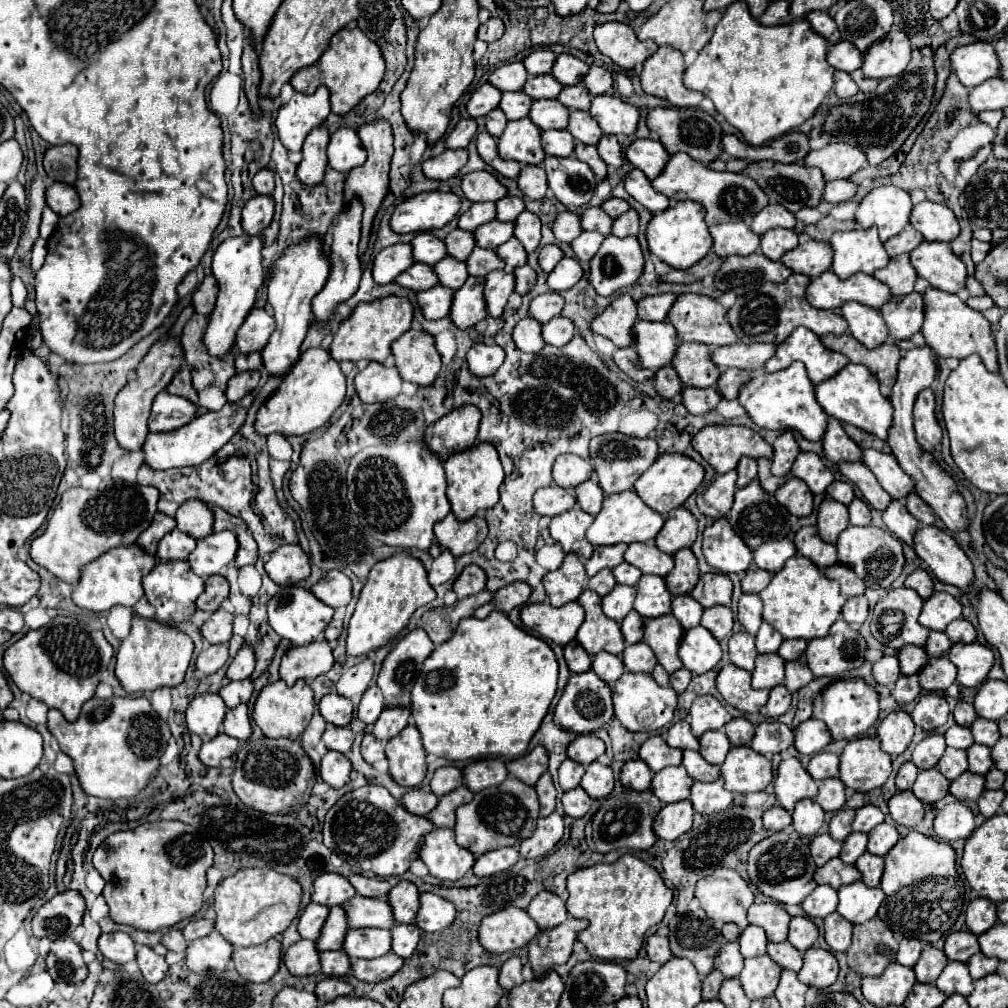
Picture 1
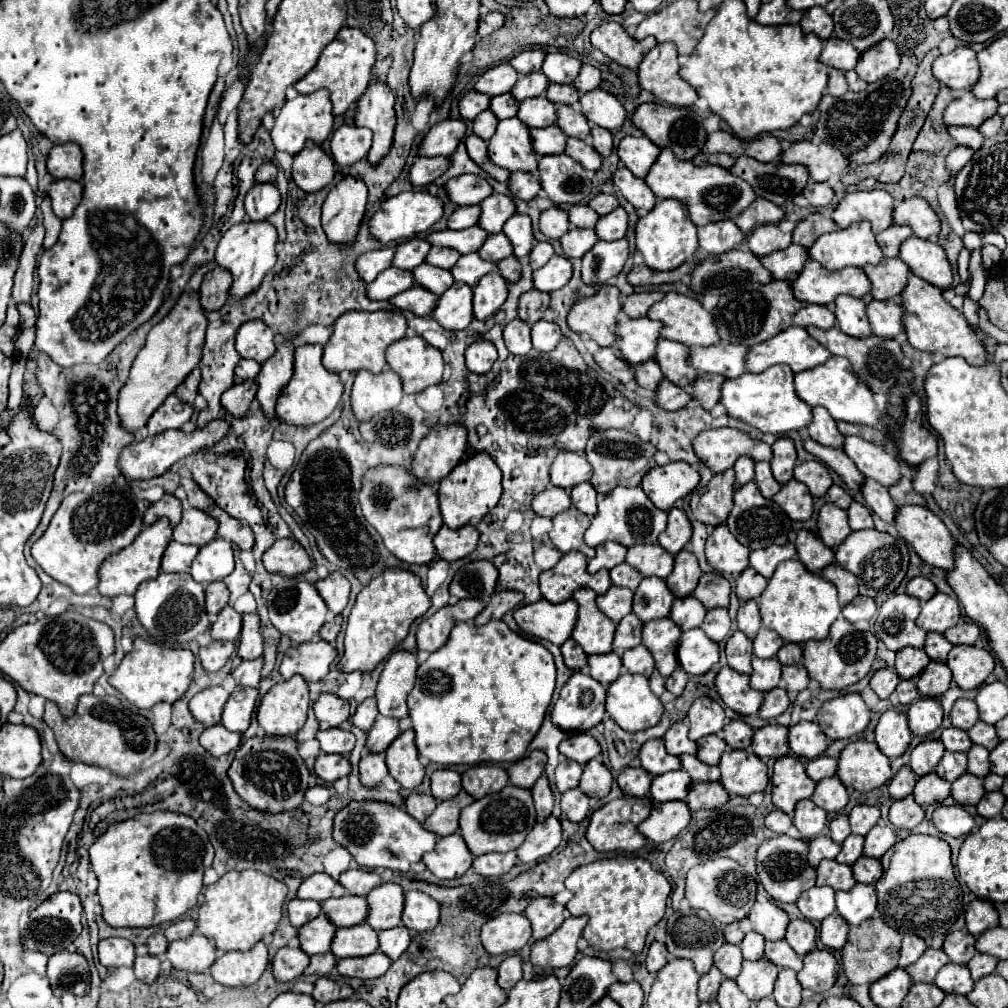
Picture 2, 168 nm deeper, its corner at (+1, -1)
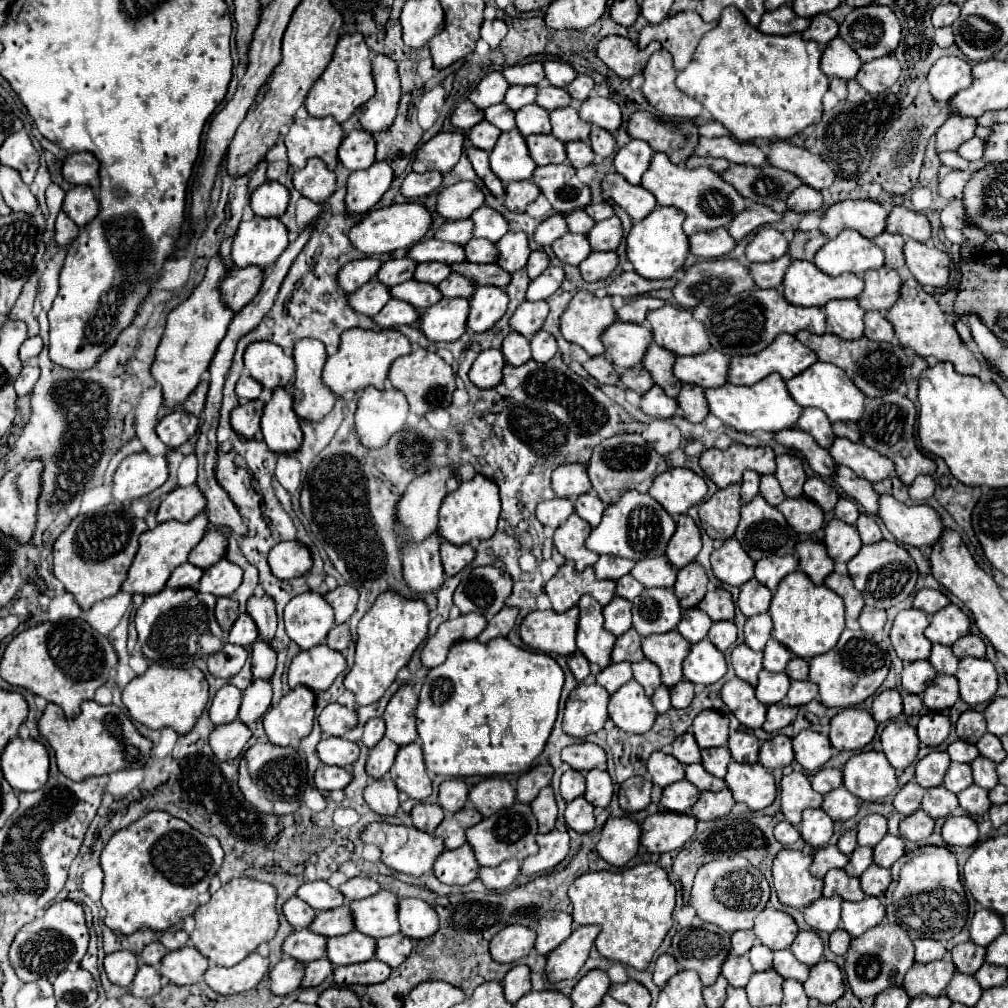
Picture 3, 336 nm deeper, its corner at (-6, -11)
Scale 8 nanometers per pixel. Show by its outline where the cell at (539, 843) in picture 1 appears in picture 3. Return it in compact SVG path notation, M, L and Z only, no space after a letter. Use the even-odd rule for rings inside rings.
M561 830L537 834L537 844L539 852L535 856L529 856L521 866L523 876L535 876L537 872L551 870L569 854L569 834Z

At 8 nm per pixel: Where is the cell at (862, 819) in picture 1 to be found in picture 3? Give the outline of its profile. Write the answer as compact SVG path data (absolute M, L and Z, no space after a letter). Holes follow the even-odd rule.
M869 814L869 816L859 820L859 826L857 826L857 842L859 842L859 846L875 848L877 842L881 842L885 834L887 834L887 820L883 816Z

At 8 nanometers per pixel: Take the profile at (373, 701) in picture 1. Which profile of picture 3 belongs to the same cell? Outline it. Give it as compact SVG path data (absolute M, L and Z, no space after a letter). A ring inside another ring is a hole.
M371 718L365 724L365 732L363 732L363 744L367 748L373 748L379 744L379 740L385 736L385 722L383 718Z

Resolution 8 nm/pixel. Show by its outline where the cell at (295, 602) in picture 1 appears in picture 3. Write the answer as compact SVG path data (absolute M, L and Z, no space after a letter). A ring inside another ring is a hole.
M317 592L299 594L285 606L285 630L301 650L323 644L333 626L333 610Z

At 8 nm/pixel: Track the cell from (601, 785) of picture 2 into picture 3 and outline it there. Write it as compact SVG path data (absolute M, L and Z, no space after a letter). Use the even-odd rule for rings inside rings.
M591 770L585 774L585 778L587 778L587 790L583 798L593 806L601 806L601 808L609 806L613 796L611 776L605 770Z

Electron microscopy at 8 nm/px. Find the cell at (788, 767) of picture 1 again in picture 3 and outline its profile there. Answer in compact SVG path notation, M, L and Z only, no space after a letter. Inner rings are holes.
M791 772L781 780L781 812L797 828L801 812L807 808L819 808L823 796L811 788L811 782L803 772Z

